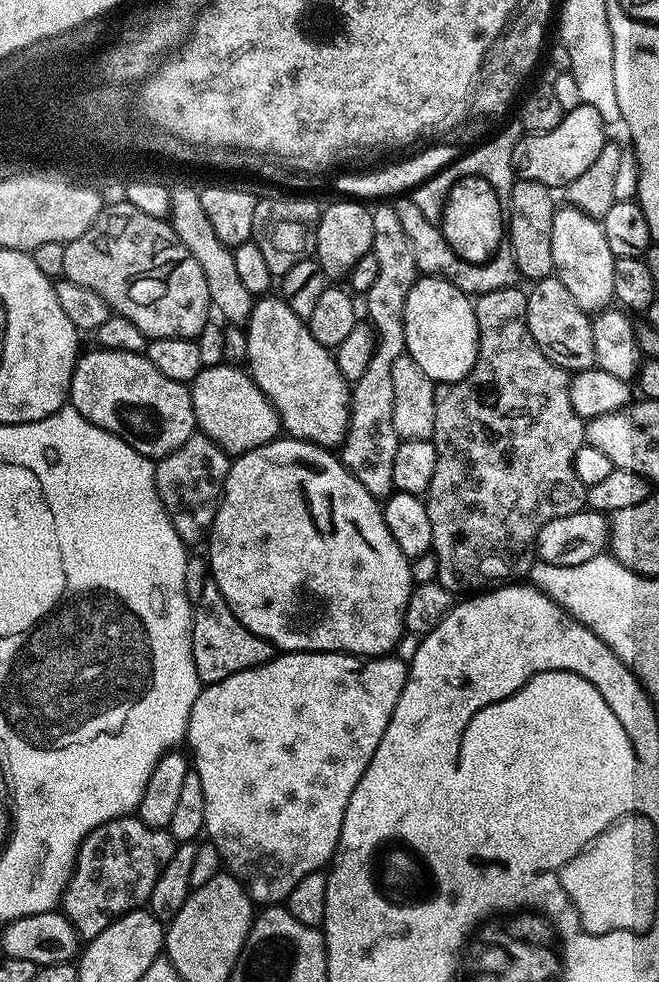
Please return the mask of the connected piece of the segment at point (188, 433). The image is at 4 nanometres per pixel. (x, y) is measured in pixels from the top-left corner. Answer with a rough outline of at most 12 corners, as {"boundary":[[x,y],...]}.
{"boundary":[[139,352],[77,356],[82,418],[149,458],[197,427],[189,385]]}

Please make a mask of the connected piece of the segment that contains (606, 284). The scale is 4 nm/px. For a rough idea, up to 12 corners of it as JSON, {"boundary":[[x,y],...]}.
{"boundary":[[557,207],[553,273],[594,314],[613,303],[601,221]]}

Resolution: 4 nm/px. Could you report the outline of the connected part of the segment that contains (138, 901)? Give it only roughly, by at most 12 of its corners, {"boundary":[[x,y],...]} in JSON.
{"boundary":[[136,814],[76,850],[64,917],[87,942],[143,909],[174,858]]}

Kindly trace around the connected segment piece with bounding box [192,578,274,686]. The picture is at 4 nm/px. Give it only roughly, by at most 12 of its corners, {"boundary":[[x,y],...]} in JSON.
{"boundary":[[208,578],[192,614],[201,685],[262,666],[272,643]]}

